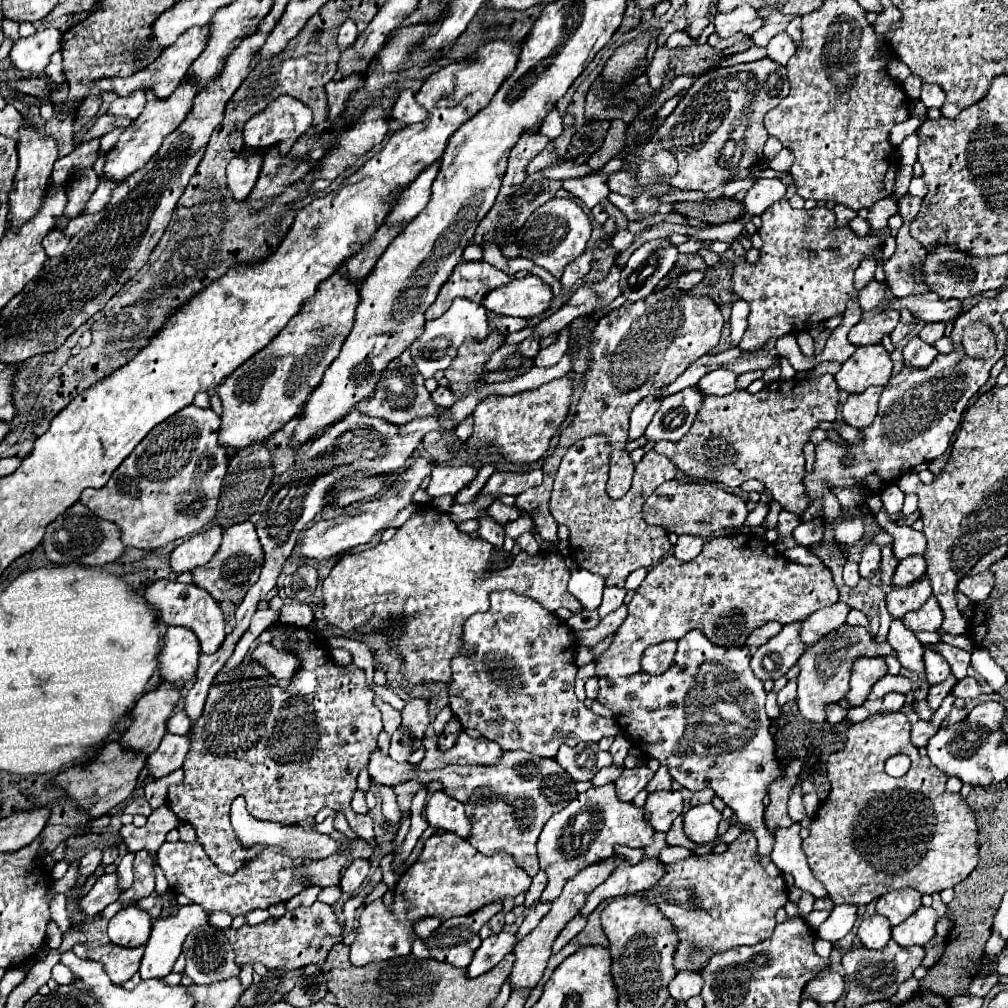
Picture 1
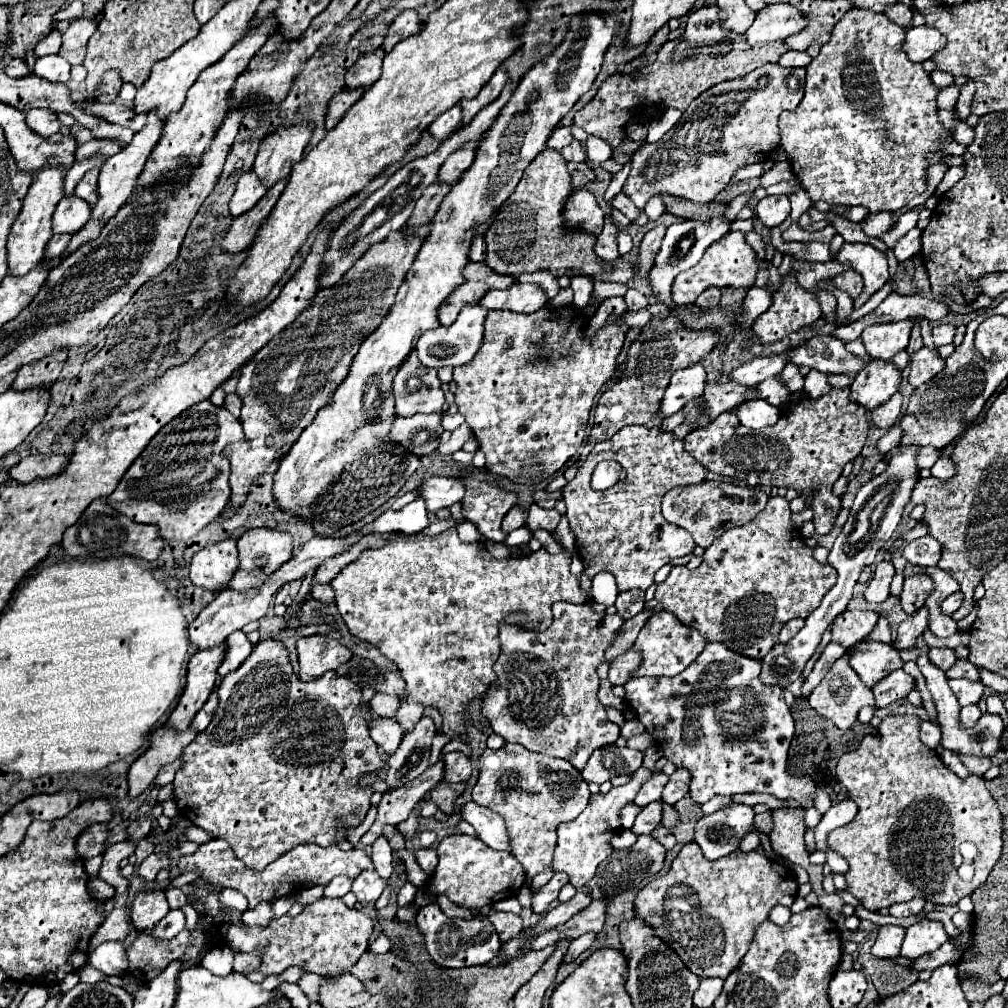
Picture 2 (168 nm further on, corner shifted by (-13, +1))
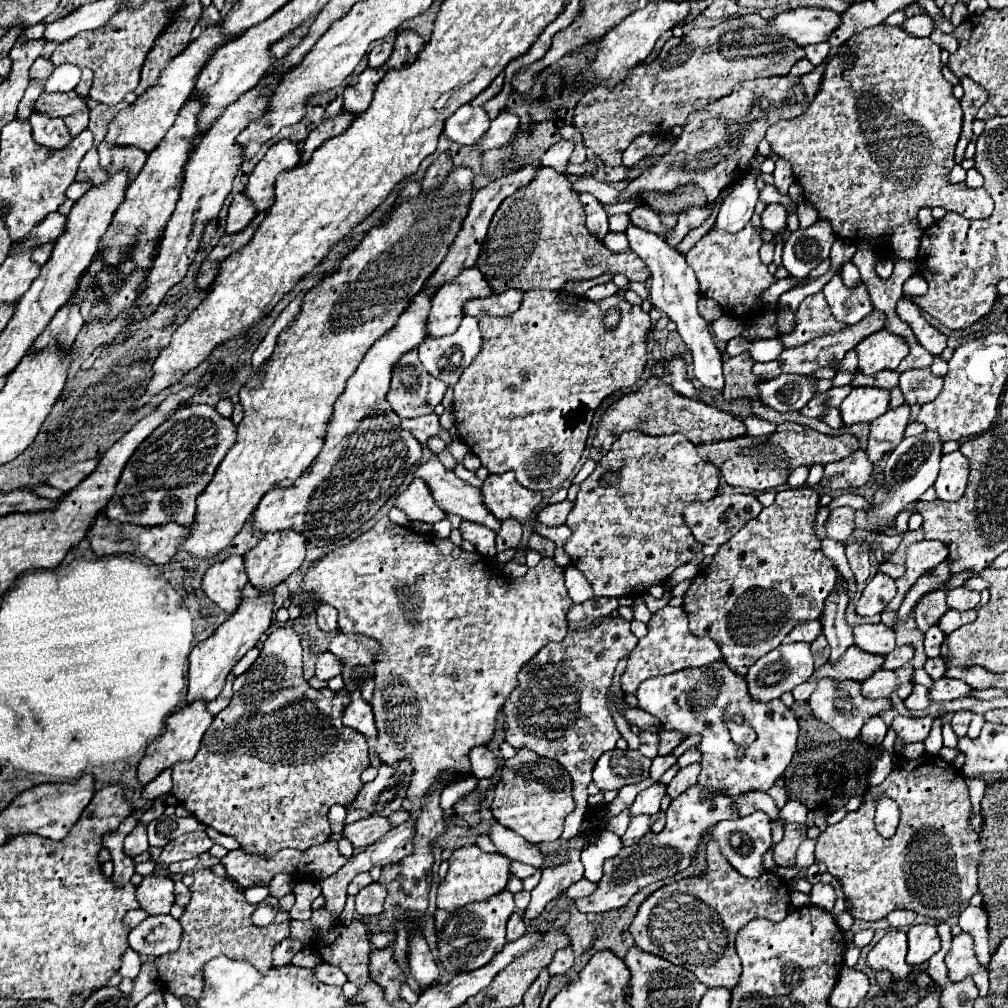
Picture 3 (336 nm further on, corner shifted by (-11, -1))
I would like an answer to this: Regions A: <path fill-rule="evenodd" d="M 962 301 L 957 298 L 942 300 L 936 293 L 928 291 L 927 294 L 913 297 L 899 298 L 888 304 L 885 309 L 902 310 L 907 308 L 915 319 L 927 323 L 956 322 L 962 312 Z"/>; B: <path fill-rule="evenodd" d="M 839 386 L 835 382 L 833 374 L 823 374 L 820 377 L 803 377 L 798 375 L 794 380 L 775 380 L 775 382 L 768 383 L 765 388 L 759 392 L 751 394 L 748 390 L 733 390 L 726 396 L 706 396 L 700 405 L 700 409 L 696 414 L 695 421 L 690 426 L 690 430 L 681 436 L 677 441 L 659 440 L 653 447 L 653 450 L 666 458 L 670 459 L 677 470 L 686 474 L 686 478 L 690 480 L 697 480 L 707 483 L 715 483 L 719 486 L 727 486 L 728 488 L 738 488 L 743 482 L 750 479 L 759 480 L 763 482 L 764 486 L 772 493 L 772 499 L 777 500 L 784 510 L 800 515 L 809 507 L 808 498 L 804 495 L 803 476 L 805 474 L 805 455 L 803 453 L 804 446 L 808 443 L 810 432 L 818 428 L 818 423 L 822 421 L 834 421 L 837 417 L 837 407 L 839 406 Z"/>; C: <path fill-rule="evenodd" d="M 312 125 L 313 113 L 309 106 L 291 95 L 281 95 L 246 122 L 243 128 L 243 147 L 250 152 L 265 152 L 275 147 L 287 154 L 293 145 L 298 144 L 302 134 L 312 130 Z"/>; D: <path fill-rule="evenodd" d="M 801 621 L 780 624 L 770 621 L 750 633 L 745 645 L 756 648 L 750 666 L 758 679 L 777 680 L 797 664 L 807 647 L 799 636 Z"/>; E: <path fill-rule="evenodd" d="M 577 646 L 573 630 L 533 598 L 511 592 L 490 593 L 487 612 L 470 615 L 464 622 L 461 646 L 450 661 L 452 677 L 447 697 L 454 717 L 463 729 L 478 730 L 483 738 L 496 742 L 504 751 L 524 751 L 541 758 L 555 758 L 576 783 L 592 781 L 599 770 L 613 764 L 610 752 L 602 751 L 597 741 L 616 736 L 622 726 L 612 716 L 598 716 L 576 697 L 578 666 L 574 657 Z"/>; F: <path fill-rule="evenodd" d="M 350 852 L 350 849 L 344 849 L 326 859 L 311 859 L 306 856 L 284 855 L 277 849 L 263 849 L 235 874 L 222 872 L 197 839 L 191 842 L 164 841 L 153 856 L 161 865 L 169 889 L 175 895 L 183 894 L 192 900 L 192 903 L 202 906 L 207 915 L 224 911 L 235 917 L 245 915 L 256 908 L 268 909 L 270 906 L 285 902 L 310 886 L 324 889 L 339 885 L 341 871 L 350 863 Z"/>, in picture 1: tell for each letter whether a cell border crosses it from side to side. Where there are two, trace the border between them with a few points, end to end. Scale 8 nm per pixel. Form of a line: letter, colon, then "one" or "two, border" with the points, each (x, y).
A: one
B: one
C: one
D: two, border (783, 625), (777, 633), (756, 649)
E: two, border (596, 741), (587, 740), (572, 746), (563, 743), (558, 747), (555, 757)
F: one

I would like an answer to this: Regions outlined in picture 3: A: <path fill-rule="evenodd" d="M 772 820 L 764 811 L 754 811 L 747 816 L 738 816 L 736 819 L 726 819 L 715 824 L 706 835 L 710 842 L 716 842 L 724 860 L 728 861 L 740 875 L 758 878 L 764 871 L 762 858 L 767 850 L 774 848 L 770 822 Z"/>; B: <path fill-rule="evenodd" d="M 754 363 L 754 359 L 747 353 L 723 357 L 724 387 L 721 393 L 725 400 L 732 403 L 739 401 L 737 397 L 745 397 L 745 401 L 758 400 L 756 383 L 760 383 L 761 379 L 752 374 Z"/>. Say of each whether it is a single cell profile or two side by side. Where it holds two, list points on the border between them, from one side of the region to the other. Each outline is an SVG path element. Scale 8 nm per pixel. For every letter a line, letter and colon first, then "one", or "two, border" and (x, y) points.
A: one
B: one

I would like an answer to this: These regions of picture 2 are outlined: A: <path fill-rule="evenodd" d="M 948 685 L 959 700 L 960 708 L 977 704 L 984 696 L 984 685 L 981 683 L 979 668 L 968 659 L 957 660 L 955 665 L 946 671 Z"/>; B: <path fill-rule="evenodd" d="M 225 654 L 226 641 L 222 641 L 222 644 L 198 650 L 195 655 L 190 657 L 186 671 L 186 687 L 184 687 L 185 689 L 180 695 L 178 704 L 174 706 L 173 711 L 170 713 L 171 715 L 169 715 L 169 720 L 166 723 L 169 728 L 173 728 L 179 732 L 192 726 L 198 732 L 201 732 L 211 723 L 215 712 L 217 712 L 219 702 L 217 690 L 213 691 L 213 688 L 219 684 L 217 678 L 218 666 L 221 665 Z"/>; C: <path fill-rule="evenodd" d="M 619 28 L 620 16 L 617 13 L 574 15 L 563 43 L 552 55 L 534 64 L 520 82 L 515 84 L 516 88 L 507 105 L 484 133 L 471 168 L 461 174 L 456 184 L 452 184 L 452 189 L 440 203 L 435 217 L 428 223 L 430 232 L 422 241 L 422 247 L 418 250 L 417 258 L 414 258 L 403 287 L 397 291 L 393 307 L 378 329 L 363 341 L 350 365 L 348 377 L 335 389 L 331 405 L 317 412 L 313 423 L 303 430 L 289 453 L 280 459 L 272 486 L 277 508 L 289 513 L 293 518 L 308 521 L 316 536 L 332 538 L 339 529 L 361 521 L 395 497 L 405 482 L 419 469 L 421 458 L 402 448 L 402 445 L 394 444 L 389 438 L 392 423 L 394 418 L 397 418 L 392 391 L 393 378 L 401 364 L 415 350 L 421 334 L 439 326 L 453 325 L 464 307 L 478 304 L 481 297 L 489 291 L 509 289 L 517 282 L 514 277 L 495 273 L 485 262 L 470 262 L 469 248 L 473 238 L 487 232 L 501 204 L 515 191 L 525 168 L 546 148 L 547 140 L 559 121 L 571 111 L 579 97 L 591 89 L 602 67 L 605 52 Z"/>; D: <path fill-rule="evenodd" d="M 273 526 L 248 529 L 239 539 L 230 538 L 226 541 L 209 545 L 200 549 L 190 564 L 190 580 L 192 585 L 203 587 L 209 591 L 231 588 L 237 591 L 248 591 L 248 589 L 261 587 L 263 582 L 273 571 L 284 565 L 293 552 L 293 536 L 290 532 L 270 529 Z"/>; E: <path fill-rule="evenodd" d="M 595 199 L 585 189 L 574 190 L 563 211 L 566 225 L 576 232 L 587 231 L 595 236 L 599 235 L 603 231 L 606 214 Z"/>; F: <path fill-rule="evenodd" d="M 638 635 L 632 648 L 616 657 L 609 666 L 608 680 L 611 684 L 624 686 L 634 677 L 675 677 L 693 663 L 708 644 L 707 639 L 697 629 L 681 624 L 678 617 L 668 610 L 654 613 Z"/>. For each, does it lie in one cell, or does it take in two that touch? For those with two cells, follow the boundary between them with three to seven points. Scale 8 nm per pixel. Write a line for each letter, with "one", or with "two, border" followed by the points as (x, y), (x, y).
A: two, border (948, 679), (966, 678), (980, 682)
B: two, border (213, 691), (208, 696), (205, 704), (194, 715), (189, 723), (190, 725)
C: two, border (469, 261), (462, 269), (463, 282), (440, 304), (436, 311), (436, 317), (440, 325)
D: two, border (237, 540), (236, 546), (239, 563), (230, 578), (230, 587)
E: one
F: two, border (631, 648), (641, 655), (640, 662), (631, 674), (632, 677)

